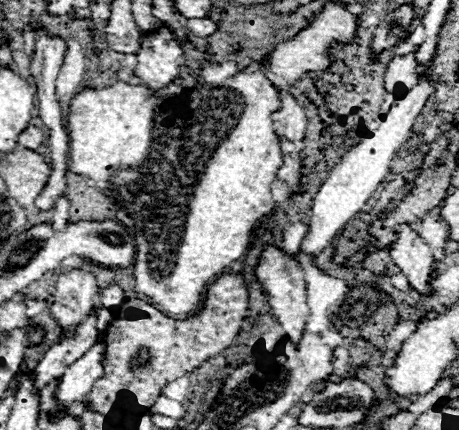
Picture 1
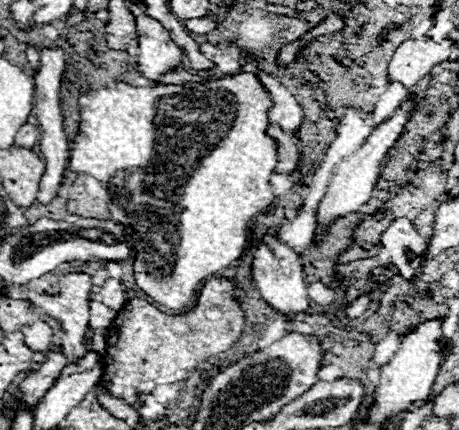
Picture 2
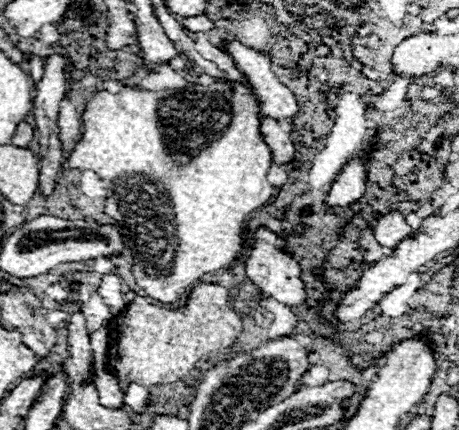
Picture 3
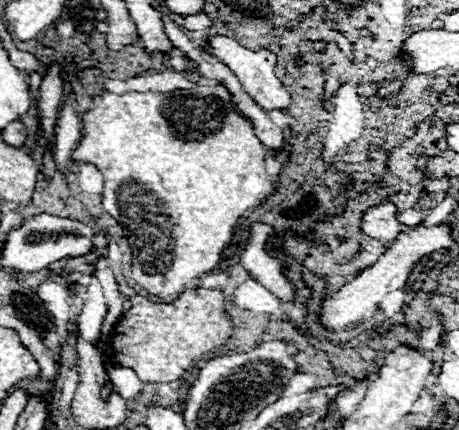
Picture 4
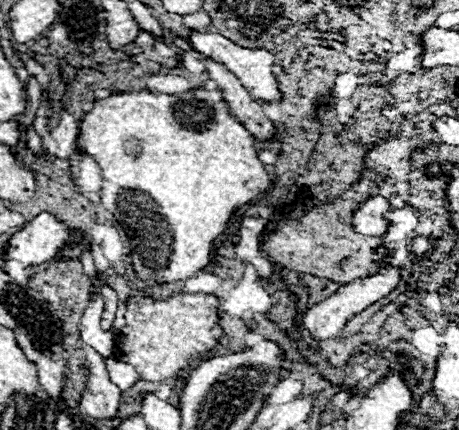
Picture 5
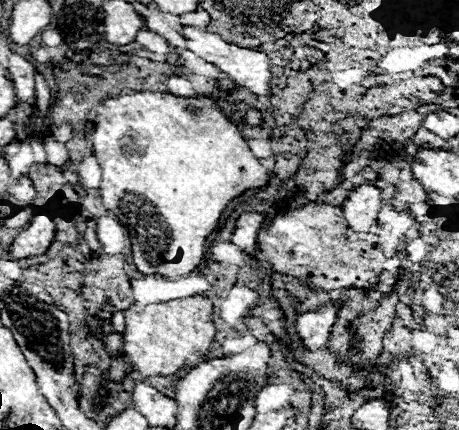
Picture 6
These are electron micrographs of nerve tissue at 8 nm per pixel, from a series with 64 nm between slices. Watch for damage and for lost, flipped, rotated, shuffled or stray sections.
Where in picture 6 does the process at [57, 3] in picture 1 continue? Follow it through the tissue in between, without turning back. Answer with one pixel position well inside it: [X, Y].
[31, 16]

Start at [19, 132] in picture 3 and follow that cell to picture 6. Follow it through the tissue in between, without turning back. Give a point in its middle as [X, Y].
[2, 132]

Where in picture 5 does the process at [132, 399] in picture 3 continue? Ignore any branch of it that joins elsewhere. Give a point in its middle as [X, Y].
[123, 375]

